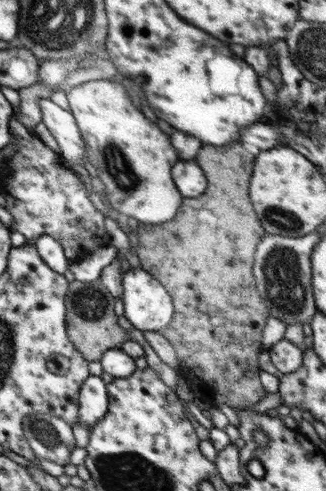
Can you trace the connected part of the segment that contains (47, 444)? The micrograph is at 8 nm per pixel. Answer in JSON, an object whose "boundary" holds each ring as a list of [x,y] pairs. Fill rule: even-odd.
{"boundary":[[[35,413],[20,424],[20,434],[28,440],[39,459],[63,466],[69,464],[76,440],[68,422],[51,413]]]}

